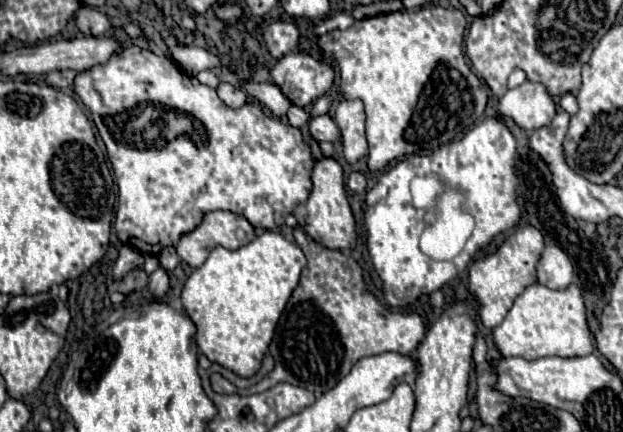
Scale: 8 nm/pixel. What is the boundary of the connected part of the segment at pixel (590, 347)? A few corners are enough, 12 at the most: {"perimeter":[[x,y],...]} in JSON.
{"perimeter":[[531,284],[493,330],[503,356],[587,356],[575,284]]}

